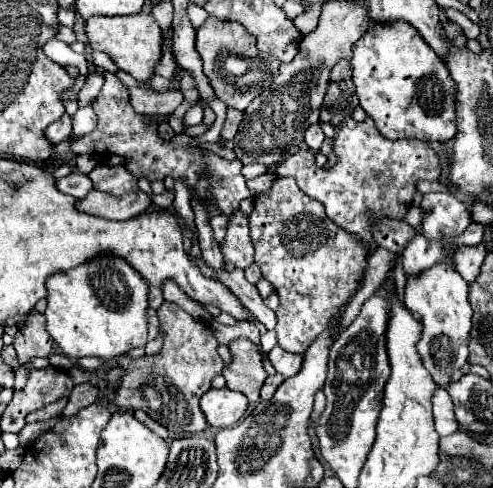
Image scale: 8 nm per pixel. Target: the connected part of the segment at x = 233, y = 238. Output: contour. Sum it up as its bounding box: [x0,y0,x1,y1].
[220,213,254,269]

